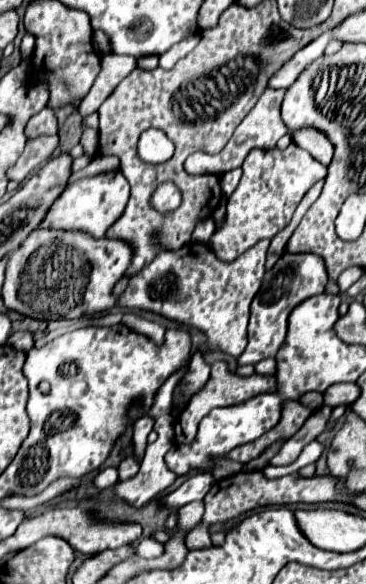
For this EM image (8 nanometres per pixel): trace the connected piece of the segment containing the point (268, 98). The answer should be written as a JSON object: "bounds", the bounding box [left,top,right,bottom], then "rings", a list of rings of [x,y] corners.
{"bounds":[184,89,288,175],"rings":[[[266,89],[260,97],[260,101],[256,103],[256,107],[252,109],[252,113],[246,115],[246,119],[238,125],[238,129],[234,131],[232,139],[228,141],[228,145],[216,153],[216,155],[208,155],[202,151],[196,151],[184,161],[184,169],[190,174],[206,174],[218,173],[224,175],[230,169],[236,169],[242,165],[242,161],[246,159],[246,155],[252,149],[274,149],[278,139],[288,131],[281,117],[281,103],[284,98],[286,89]]]}

